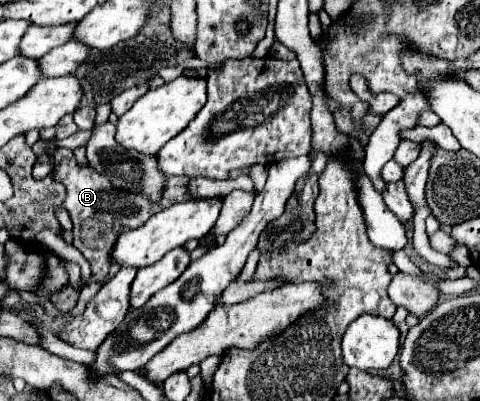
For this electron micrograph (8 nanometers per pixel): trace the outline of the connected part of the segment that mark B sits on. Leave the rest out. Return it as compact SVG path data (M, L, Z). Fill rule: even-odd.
M57 149L53 153L53 161L55 161L57 179L63 181L67 187L67 199L63 205L69 211L71 221L73 221L73 233L75 233L73 245L89 261L95 281L103 281L109 275L111 253L113 253L113 247L121 233L141 227L153 213L165 209L177 201L191 199L191 195L185 191L185 183L189 181L185 177L169 177L165 183L161 201L151 203L143 195L133 195L133 193L111 187L111 183L105 177L97 175L97 171L93 171L91 167L79 167L71 149Z

